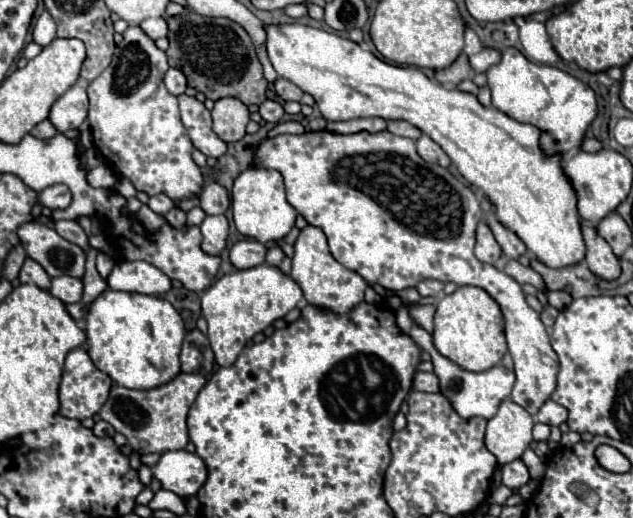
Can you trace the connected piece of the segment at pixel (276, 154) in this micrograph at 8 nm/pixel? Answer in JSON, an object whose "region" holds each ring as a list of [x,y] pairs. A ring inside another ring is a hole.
{"region":[[[318,130],[318,132],[304,132],[304,134],[280,134],[280,136],[274,136],[274,138],[268,138],[264,140],[256,152],[254,152],[254,158],[252,158],[252,166],[256,168],[266,168],[266,170],[278,170],[284,178],[284,184],[286,184],[286,198],[288,202],[298,210],[298,214],[304,216],[304,220],[310,224],[310,226],[316,226],[320,228],[326,238],[328,238],[328,244],[330,244],[330,252],[332,256],[344,264],[346,268],[358,272],[368,284],[380,284],[388,290],[404,290],[404,288],[410,288],[410,286],[416,286],[420,280],[428,280],[428,278],[434,278],[434,280],[440,280],[440,282],[454,282],[458,286],[464,286],[464,284],[470,284],[470,286],[478,286],[478,288],[484,288],[502,308],[502,314],[504,314],[504,320],[506,320],[506,340],[508,340],[508,352],[512,354],[514,358],[514,372],[516,372],[516,382],[514,382],[514,388],[512,388],[512,400],[516,404],[520,404],[522,408],[526,408],[532,416],[538,414],[540,406],[552,396],[552,392],[556,390],[556,374],[558,374],[558,356],[556,352],[552,350],[550,346],[550,338],[548,338],[548,332],[544,328],[544,324],[540,322],[540,314],[534,312],[526,298],[524,298],[524,292],[522,292],[522,286],[510,278],[508,274],[500,272],[498,268],[494,268],[492,264],[484,264],[480,262],[476,256],[474,256],[474,242],[476,242],[476,224],[482,220],[482,210],[480,210],[480,204],[478,204],[478,198],[476,194],[464,186],[458,178],[454,178],[446,168],[438,166],[438,164],[430,164],[426,160],[422,160],[416,152],[416,140],[412,138],[402,138],[402,136],[396,136],[396,134],[390,134],[388,130],[382,130],[382,132],[356,132],[356,134],[334,134],[330,130]]]}

